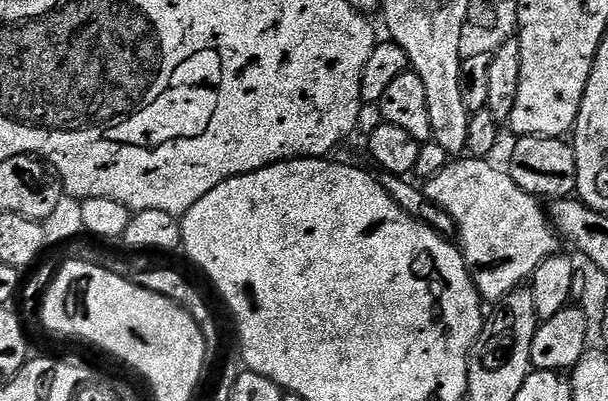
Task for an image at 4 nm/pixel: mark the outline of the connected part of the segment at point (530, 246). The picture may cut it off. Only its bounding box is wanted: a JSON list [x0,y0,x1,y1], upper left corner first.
[423,158,559,301]

